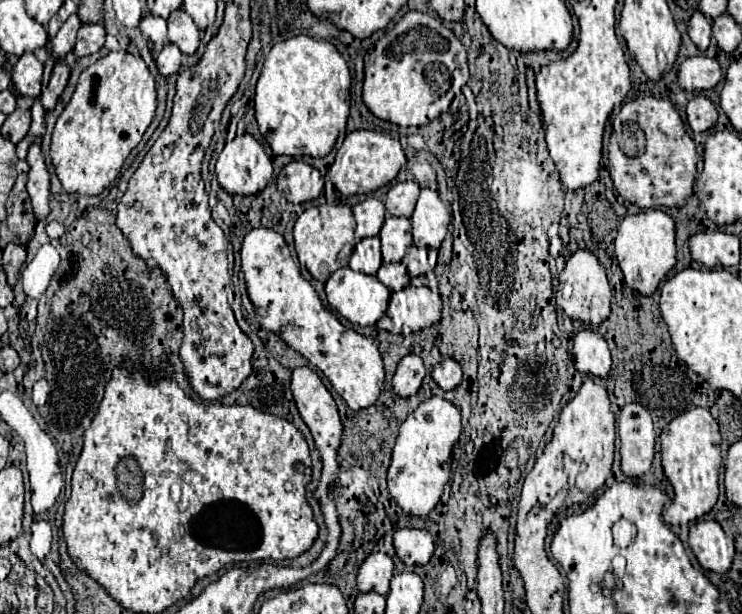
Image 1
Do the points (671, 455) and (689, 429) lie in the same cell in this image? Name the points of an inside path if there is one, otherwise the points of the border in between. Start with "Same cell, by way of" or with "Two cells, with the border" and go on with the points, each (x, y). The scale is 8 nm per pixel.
Same cell, by way of (675, 439)

